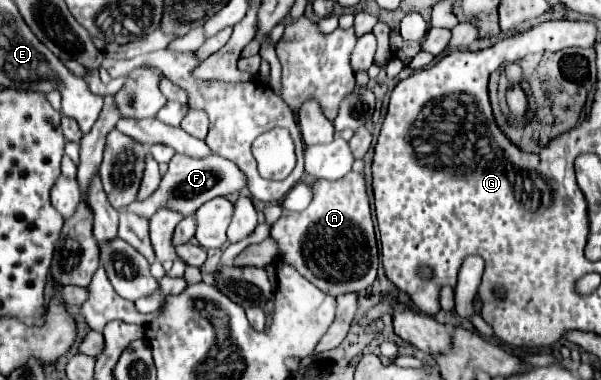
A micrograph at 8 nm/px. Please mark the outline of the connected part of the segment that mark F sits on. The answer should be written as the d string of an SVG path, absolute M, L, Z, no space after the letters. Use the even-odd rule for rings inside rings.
M175 154L169 162L167 174L163 176L163 180L161 180L159 188L153 192L153 196L147 198L145 202L135 200L125 210L141 214L145 218L151 218L159 208L177 210L183 216L191 216L193 210L197 210L197 206L205 204L207 200L211 200L215 196L231 196L245 188L247 188L247 176L241 170L237 170L237 164L233 164L231 160L225 160L215 154L211 154L207 158L191 158L185 154Z

